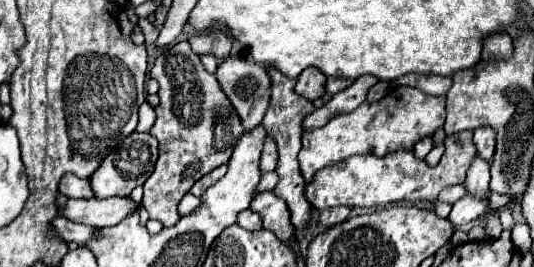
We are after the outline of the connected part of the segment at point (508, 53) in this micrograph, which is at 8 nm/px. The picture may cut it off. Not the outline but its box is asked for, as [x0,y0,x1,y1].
[483,34,513,60]

